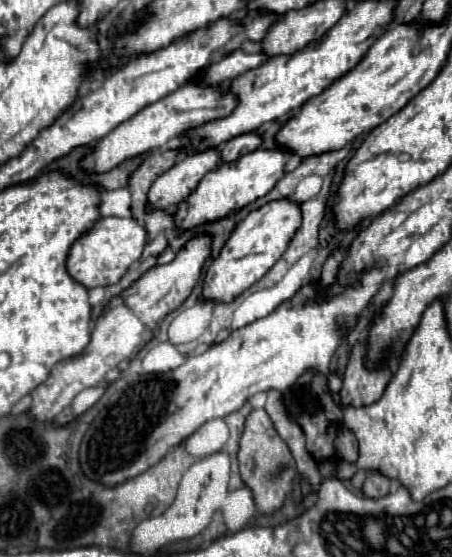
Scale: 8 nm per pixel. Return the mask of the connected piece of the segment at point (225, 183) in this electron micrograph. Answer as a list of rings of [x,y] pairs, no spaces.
[[[276,147],[276,149],[256,149],[254,153],[248,153],[246,157],[240,157],[232,163],[222,163],[220,167],[212,169],[202,177],[202,181],[196,185],[196,189],[186,197],[186,201],[178,203],[174,213],[176,231],[184,233],[188,229],[214,223],[220,219],[230,217],[232,213],[240,211],[248,203],[264,197],[272,187],[278,183],[278,179],[284,175],[284,165],[288,161],[288,151]]]

